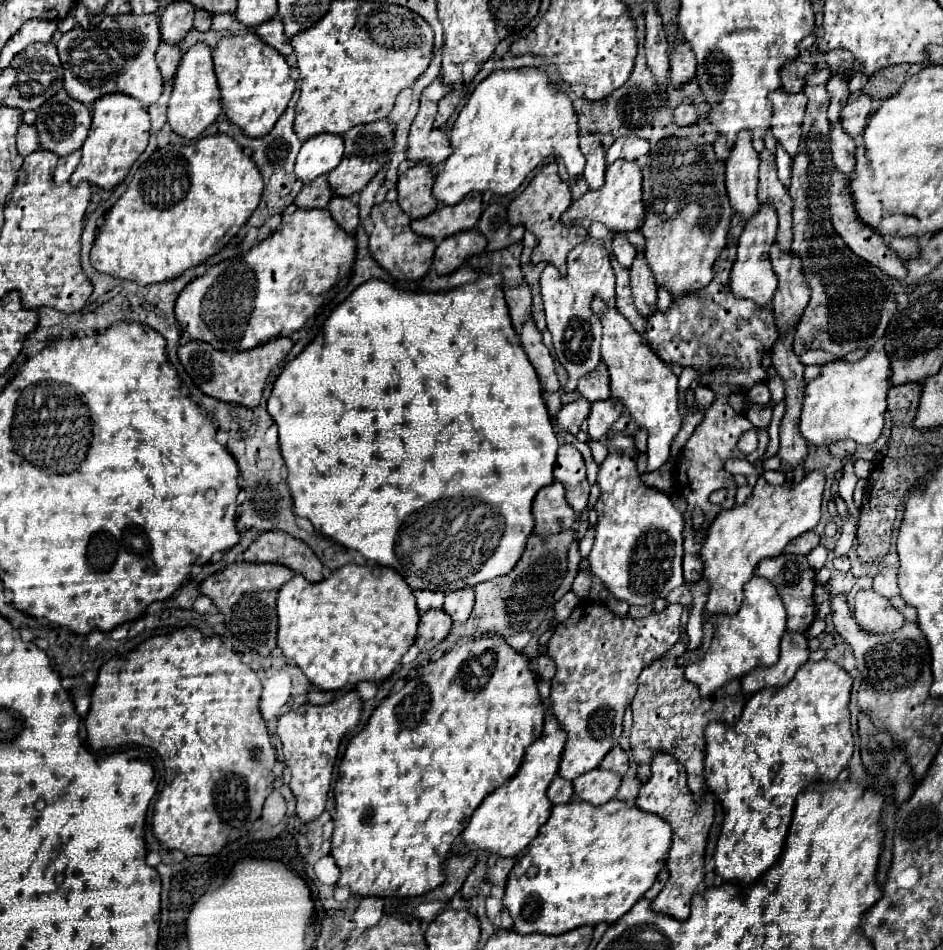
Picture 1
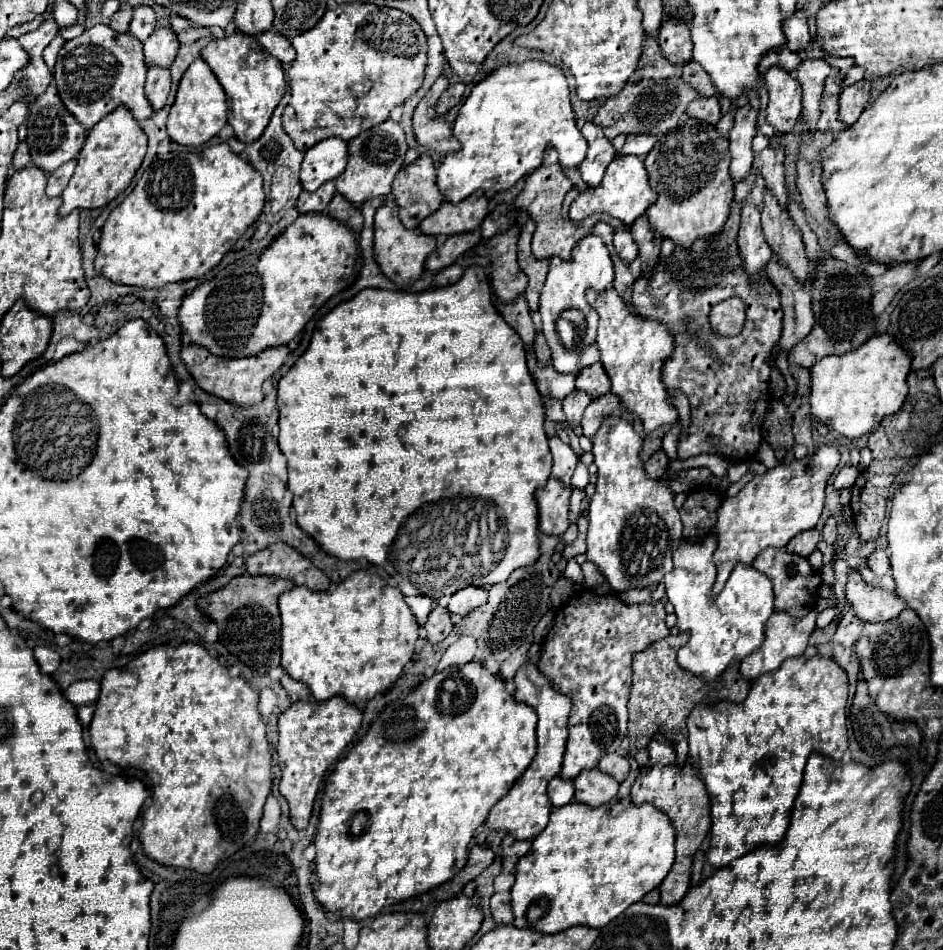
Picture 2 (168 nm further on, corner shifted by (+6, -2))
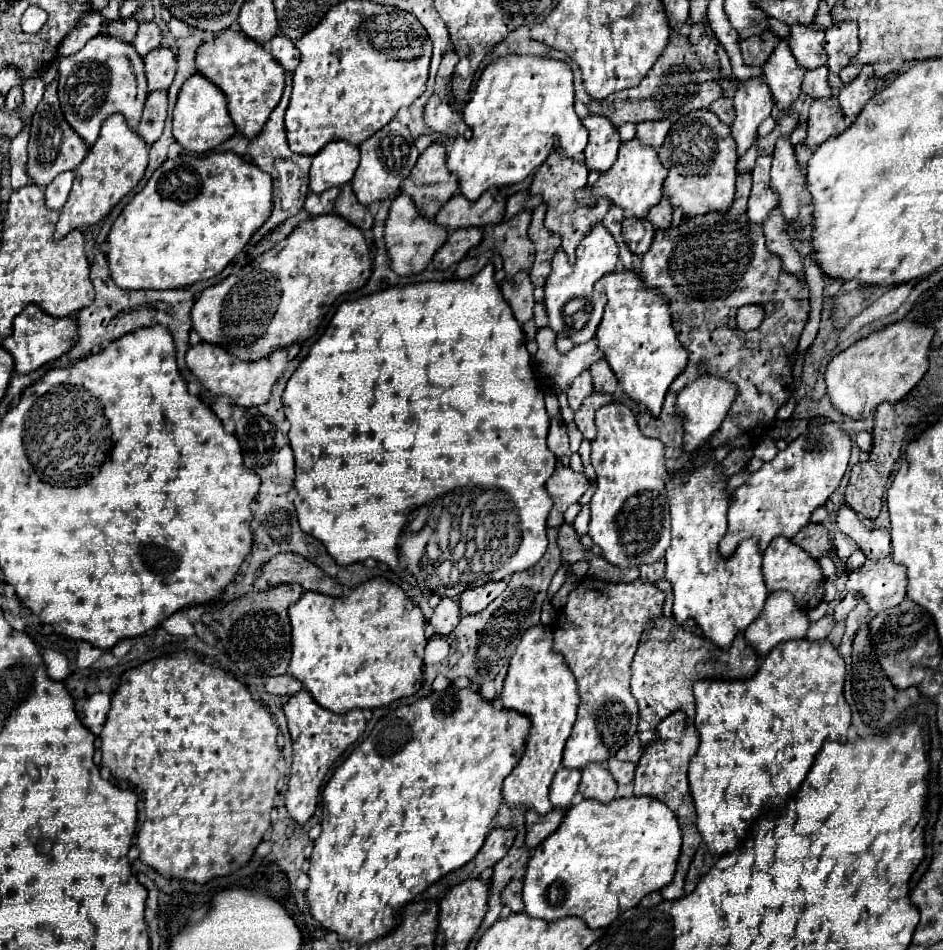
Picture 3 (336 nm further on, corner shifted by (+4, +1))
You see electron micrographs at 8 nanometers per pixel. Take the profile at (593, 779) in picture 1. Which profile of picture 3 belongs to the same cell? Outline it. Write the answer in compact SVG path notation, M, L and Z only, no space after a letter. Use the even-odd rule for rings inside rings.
M588 764L582 770L582 782L580 782L580 794L584 798L594 798L602 804L608 804L616 798L616 780L612 778L612 774L602 768L602 764Z

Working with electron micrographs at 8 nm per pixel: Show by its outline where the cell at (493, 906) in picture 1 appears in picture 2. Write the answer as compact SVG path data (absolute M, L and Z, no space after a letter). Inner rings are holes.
M494 893L490 899L490 909L498 925L510 925L514 921L514 913L510 909L510 893Z

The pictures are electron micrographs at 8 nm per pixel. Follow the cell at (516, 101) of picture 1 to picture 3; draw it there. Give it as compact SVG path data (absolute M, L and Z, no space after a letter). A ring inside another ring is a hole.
M506 56L492 62L482 72L472 100L462 112L464 122L472 130L472 138L456 138L446 160L448 170L458 176L460 192L474 202L492 186L522 182L548 158L554 136L560 138L560 148L568 158L582 154L588 132L574 112L572 98L572 70L560 60Z

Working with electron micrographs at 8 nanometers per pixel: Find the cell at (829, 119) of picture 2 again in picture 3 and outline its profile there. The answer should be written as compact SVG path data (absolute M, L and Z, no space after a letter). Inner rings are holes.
M822 66L812 72L806 72L804 82L802 82L802 92L806 92L808 96L812 96L814 100L820 100L820 102L834 100L834 90L828 84L828 68Z

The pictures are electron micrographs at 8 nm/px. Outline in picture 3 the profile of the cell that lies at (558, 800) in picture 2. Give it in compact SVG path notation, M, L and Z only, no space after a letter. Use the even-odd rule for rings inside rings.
M560 768L550 784L550 802L554 808L568 808L580 784L580 770Z

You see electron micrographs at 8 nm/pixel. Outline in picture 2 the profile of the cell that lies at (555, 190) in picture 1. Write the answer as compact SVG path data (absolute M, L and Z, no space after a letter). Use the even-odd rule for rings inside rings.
M548 149L546 155L544 155L544 161L542 165L526 179L526 185L522 189L522 193L516 197L514 205L518 209L524 209L530 213L530 217L536 221L536 233L534 233L534 239L532 239L532 253L536 259L544 259L544 257L552 257L552 255L558 255L560 259L570 259L570 251L572 251L572 245L582 239L584 235L588 233L582 233L582 223L574 223L574 221L568 221L562 217L562 203L564 203L564 197L566 193L574 187L570 183L570 179L562 173L562 167L556 163L558 157L554 153L554 149Z

